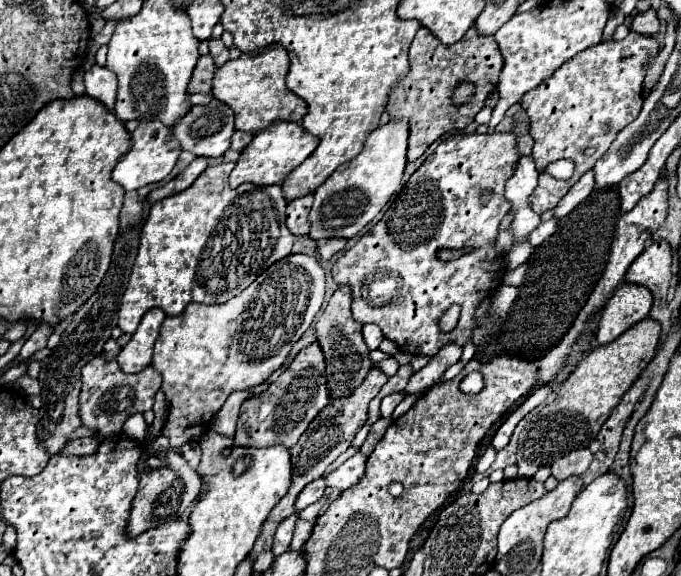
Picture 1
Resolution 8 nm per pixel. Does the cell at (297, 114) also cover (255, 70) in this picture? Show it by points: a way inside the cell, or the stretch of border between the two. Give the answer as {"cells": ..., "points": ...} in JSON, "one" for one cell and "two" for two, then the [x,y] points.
{"cells":"one","points":[[299,103],[254,79]]}

